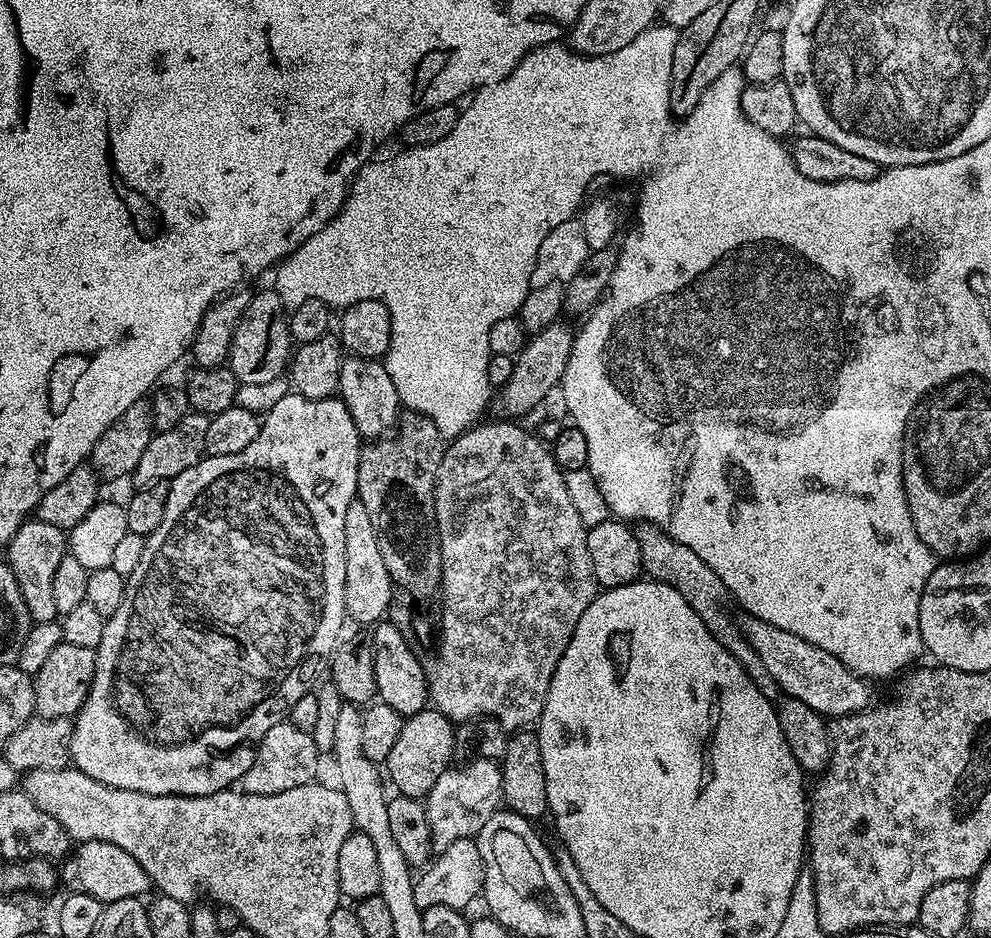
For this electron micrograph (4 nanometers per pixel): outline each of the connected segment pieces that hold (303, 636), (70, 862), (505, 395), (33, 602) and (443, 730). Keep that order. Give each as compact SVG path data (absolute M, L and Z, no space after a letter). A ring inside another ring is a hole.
M289 394L263 413L258 438L246 450L225 456L205 455L196 465L171 479L162 523L146 537L138 566L126 578L122 602L117 612L105 619L102 642L95 648L94 682L86 694L86 702L74 717L72 739L68 742L74 767L111 788L155 796L205 796L231 789L235 780L243 781L246 770L254 762L257 746L266 738L266 730L285 723L294 702L310 691L308 683L315 678L320 660L331 657L345 631L346 510L357 499L361 447L361 434L341 399L307 400L302 395Z
M85 840L81 841L72 852L70 857L67 857L60 868L60 882L66 886L68 892L78 892L90 894L91 897L98 898L100 903L112 903L121 901L122 898L134 897L136 899L145 897L148 890L151 891L153 882L149 875L134 861L126 850L122 850L120 846L114 843L102 842L101 840Z
M557 322L535 333L525 343L520 355L515 357L516 365L514 374L510 374L510 382L506 382L498 392L500 408L508 415L505 417L520 418L516 416L524 416L534 410L536 412L541 407L545 395L549 393L549 389L562 384L566 362L570 362L573 339L573 329L568 329L564 322Z
M35 518L25 520L8 543L6 559L10 570L14 570L14 578L18 578L18 586L22 590L22 598L26 598L26 606L30 610L33 621L37 624L57 619L58 613L54 600L54 573L58 570L58 562L68 552L68 537L65 529L50 526L50 522L42 522Z
M426 707L418 714L407 717L402 726L402 734L398 734L398 742L394 742L386 761L386 776L391 787L393 784L395 791L402 796L427 797L434 782L438 782L438 778L442 778L444 771L453 763L457 743L453 721L436 711L435 707Z

